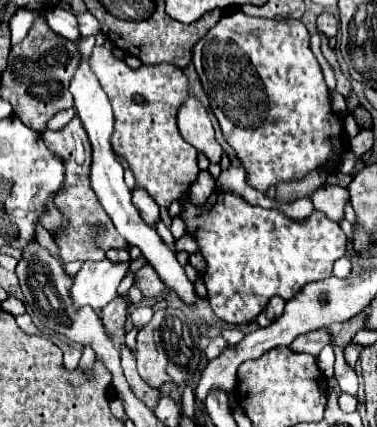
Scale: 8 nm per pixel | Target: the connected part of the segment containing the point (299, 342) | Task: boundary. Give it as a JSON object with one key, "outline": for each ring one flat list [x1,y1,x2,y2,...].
{"outline":[[319,328,319,330,307,332,305,336,299,336,291,346,297,352,309,352,313,356,319,356,321,348,327,344,331,344,331,332,327,328]]}

